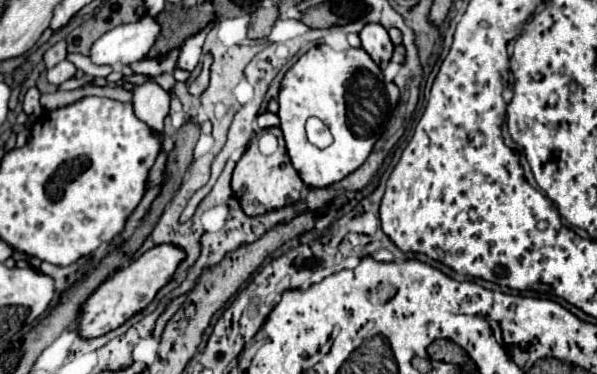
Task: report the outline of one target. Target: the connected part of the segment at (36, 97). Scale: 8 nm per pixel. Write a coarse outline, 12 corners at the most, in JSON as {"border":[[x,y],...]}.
{"border":[[28,89],[22,107],[26,115],[40,115],[40,91]]}

